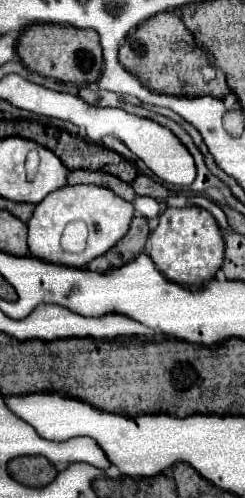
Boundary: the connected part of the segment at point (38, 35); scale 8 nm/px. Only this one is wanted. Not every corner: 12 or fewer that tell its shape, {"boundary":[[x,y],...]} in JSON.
{"boundary":[[32,23],[16,53],[30,71],[92,83],[102,71],[94,29]]}

